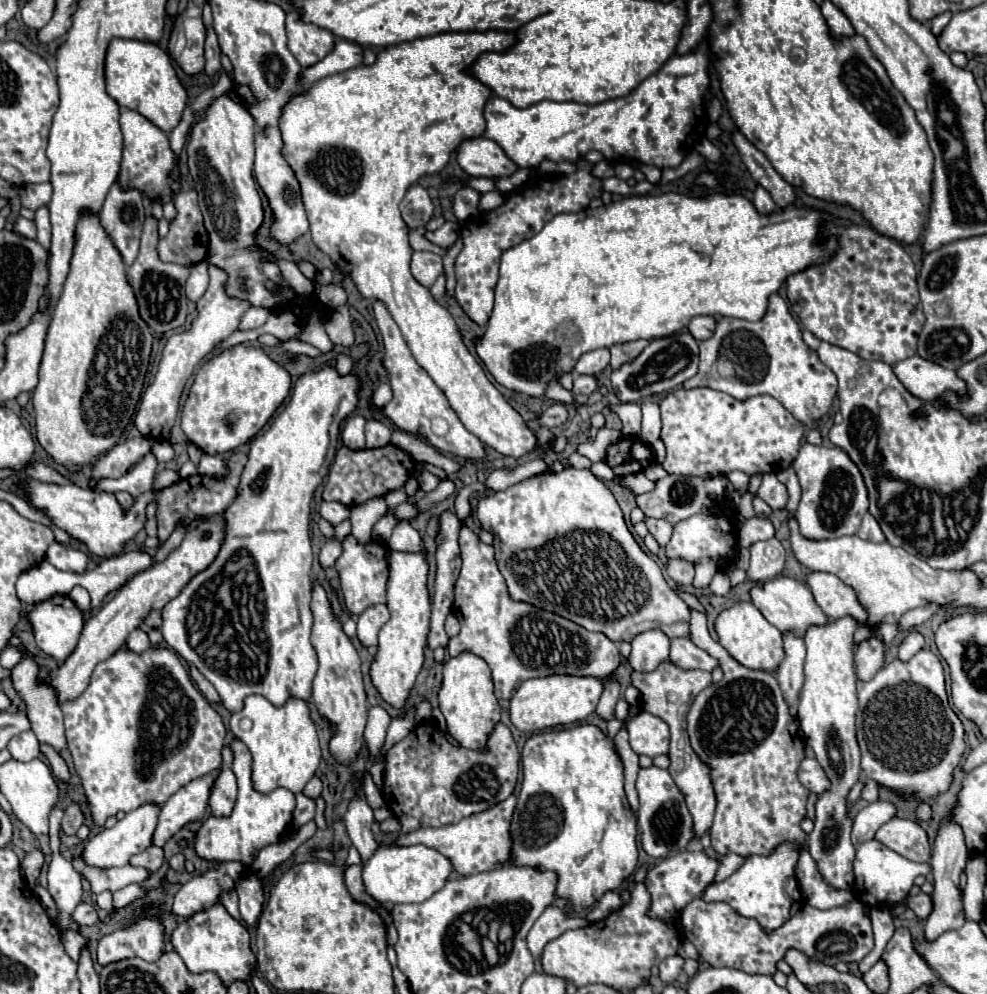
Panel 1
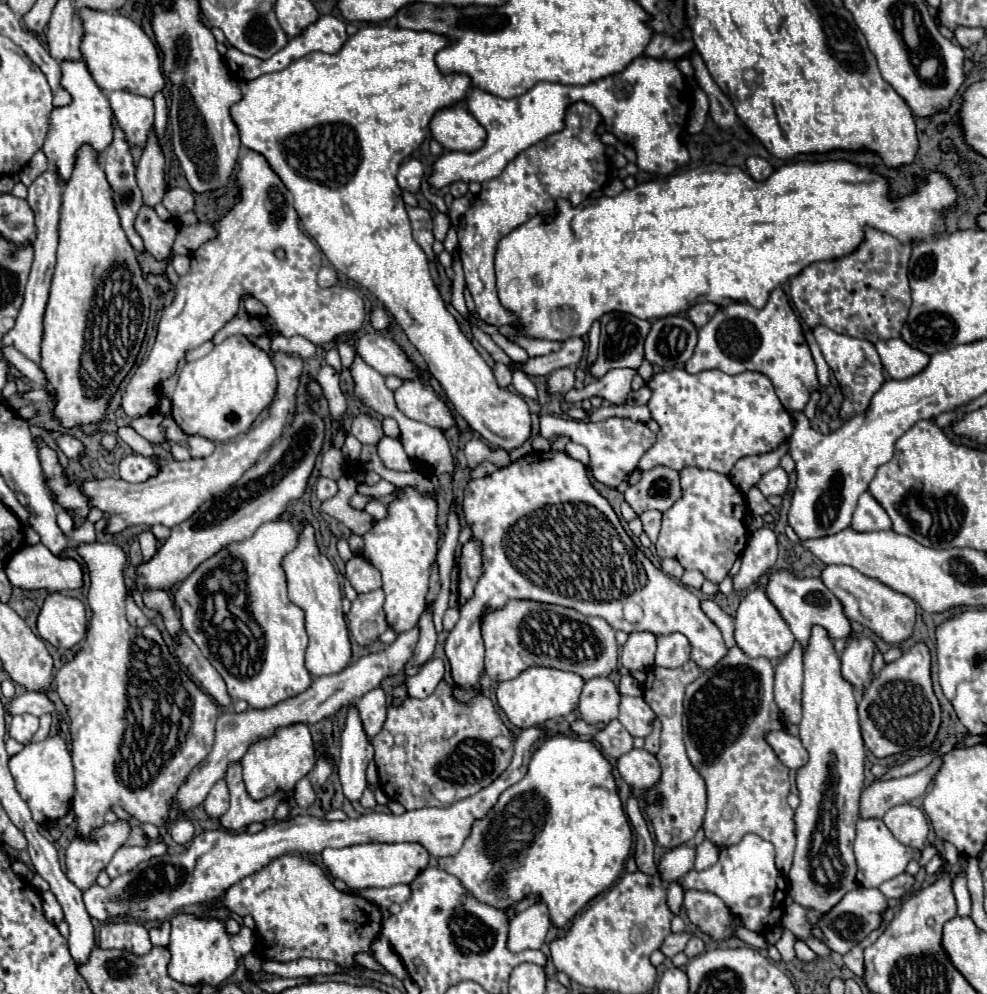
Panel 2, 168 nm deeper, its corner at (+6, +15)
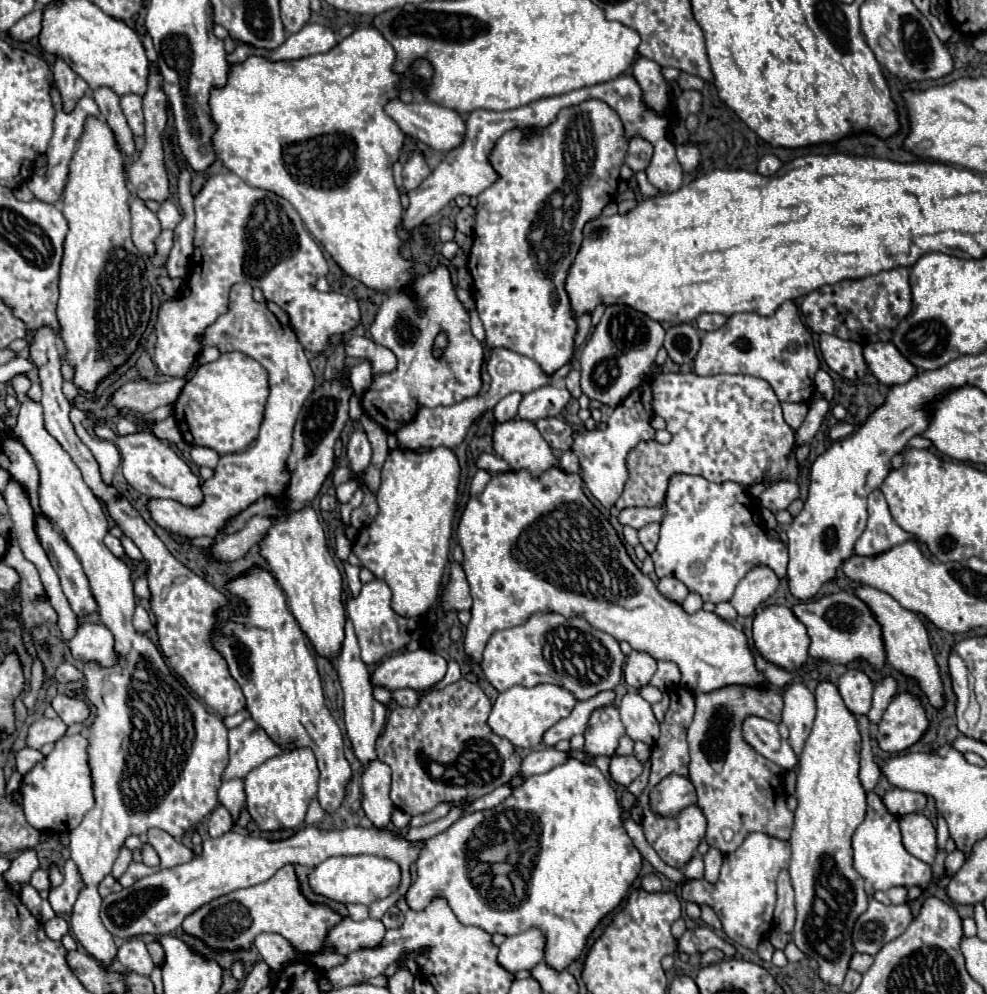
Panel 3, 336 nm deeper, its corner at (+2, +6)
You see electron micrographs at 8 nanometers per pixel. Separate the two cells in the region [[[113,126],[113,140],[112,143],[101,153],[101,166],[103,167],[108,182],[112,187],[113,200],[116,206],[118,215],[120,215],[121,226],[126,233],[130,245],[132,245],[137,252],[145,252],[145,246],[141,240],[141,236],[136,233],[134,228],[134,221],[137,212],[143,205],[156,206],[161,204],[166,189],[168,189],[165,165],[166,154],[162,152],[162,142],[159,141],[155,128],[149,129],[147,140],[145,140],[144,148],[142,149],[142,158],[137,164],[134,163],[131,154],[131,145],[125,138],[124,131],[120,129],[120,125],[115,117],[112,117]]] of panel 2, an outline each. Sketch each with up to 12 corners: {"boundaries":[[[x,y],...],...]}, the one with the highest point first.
{"boundaries":[[[115,117],[113,140],[101,153],[121,226],[145,252],[134,221],[144,205],[131,145]],[[149,129],[135,176],[144,205],[161,204],[168,189],[167,152]]]}

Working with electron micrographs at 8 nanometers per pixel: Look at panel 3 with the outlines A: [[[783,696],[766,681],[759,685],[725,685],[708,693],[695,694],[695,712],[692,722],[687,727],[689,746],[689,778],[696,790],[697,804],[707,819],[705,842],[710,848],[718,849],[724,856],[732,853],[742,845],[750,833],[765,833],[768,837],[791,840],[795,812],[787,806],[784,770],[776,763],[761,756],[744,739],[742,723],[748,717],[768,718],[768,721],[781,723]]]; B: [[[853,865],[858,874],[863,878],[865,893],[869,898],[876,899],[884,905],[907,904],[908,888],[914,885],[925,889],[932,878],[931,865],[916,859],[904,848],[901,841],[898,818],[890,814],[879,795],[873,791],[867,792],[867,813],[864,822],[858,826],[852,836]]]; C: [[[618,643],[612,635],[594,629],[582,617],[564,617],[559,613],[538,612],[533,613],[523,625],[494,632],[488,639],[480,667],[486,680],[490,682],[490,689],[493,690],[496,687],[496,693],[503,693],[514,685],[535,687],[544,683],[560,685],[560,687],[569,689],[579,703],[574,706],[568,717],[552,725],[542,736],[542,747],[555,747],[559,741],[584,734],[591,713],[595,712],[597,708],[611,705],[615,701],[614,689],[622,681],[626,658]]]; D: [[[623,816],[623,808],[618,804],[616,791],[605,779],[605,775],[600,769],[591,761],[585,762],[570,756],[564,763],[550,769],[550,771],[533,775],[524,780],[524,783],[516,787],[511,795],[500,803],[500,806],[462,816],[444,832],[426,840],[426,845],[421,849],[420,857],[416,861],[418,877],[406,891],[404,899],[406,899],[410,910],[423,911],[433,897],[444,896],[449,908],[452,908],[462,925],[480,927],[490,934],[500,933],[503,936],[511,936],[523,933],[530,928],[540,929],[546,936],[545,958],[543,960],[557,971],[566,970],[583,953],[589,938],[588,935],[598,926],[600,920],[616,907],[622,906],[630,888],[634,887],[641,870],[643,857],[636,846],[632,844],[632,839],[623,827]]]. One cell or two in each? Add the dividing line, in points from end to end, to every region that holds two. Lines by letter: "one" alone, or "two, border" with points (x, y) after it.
A: one
B: two, border (907, 888), (902, 885), (891, 886), (878, 890), (873, 897)
C: two, border (613, 690), (608, 689), (598, 692), (594, 696), (579, 702)
D: one

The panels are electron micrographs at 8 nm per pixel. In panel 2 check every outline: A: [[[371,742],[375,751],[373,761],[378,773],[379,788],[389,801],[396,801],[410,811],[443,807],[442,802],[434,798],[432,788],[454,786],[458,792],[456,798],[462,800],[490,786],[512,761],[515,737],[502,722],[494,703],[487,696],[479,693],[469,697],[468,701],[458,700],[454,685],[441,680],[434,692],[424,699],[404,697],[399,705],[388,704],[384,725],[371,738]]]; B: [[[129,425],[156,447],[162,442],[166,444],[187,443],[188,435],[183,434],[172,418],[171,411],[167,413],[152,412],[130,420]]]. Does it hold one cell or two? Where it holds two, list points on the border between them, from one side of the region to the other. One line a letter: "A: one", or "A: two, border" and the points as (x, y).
A: one
B: two, border (163, 413), (162, 426), (168, 443)

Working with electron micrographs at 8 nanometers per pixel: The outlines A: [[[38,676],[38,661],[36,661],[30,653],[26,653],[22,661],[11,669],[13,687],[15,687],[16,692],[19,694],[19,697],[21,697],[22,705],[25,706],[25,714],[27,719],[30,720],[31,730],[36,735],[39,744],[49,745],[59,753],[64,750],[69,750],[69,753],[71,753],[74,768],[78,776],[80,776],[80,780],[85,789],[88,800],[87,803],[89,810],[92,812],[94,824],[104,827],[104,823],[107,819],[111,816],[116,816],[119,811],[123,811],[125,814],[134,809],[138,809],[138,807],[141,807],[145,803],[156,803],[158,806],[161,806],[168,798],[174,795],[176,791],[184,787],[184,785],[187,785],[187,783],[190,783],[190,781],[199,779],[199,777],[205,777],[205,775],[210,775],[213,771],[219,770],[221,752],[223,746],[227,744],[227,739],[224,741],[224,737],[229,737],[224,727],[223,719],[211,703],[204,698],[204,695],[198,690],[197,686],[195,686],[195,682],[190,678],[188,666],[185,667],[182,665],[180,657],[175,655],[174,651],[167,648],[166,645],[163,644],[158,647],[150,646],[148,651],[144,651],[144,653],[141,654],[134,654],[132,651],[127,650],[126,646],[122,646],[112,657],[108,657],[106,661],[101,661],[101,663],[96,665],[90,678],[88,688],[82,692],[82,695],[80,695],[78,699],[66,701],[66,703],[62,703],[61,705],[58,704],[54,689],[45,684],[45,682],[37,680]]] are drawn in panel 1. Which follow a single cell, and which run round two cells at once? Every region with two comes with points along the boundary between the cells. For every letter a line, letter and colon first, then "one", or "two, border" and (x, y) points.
A: two, border (60, 705), (64, 727), (67, 749)

